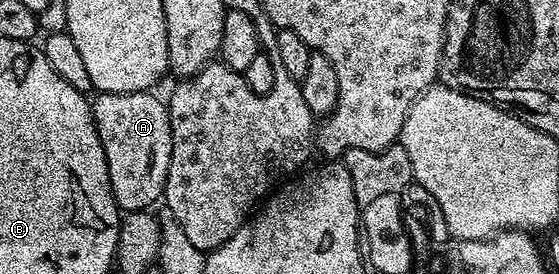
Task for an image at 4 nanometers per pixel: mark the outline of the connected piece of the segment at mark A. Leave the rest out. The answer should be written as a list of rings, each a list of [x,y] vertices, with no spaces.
[[[154,91],[101,92],[91,104],[91,121],[103,147],[107,184],[115,207],[124,213],[142,212],[160,203],[171,161],[171,114]]]

